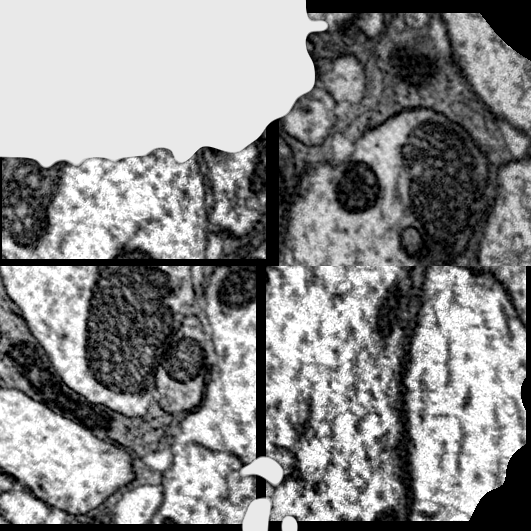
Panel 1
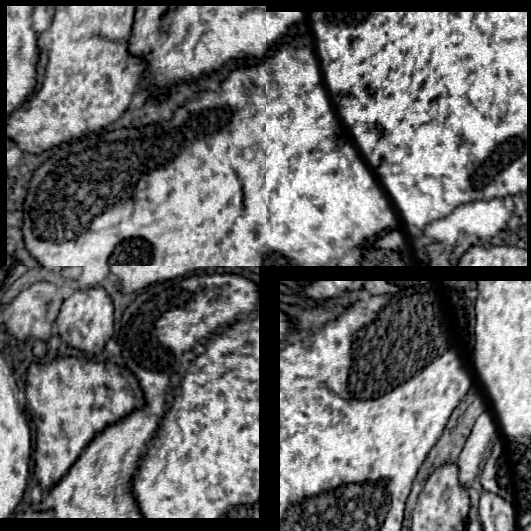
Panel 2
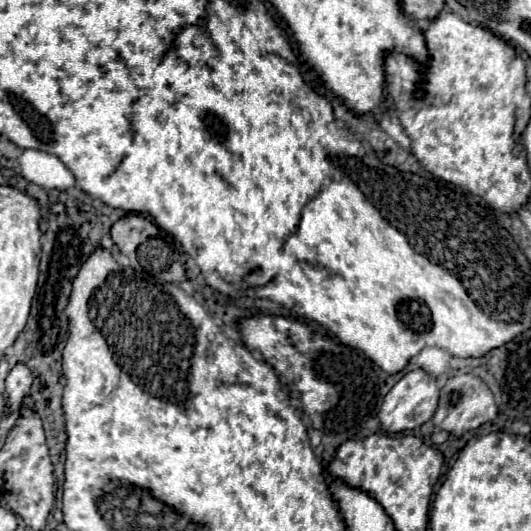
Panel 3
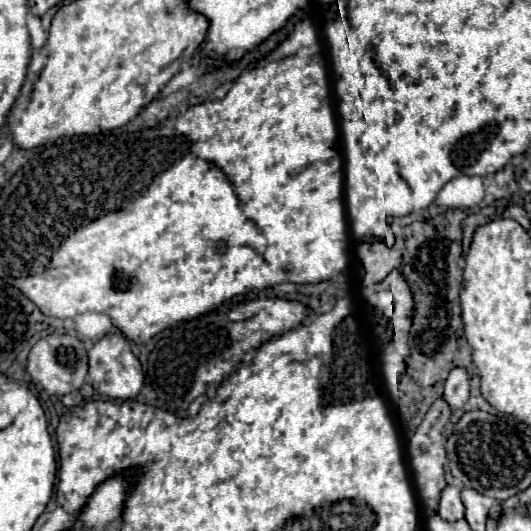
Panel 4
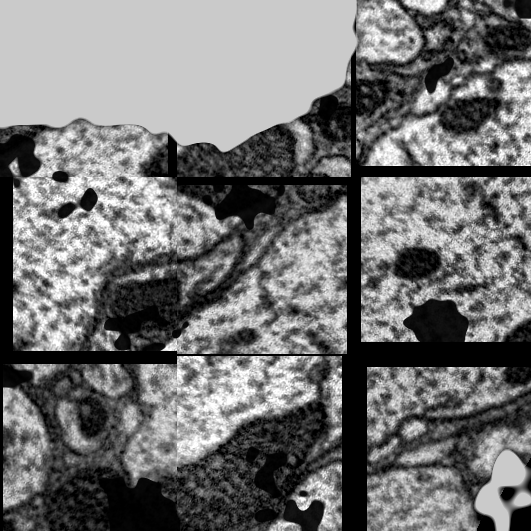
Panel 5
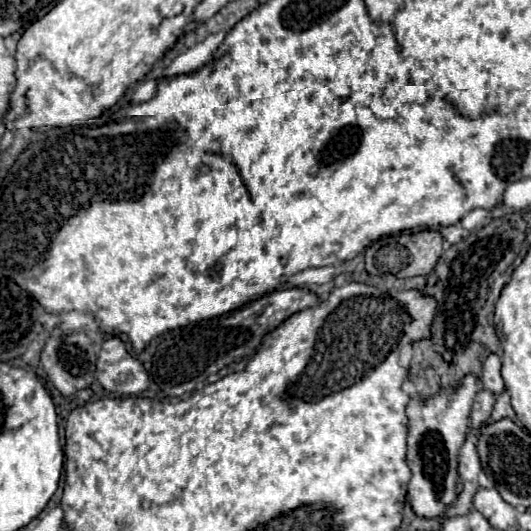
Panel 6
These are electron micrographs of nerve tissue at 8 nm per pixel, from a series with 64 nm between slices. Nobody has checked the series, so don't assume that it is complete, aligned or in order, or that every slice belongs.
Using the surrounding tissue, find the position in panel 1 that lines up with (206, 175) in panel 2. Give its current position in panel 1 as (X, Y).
(359, 271)

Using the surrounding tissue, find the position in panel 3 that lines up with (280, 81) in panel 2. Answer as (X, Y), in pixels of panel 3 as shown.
(285, 94)

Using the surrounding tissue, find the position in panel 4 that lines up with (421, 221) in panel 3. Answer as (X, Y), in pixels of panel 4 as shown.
(106, 184)

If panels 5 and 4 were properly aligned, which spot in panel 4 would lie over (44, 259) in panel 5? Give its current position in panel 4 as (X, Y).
(159, 471)

